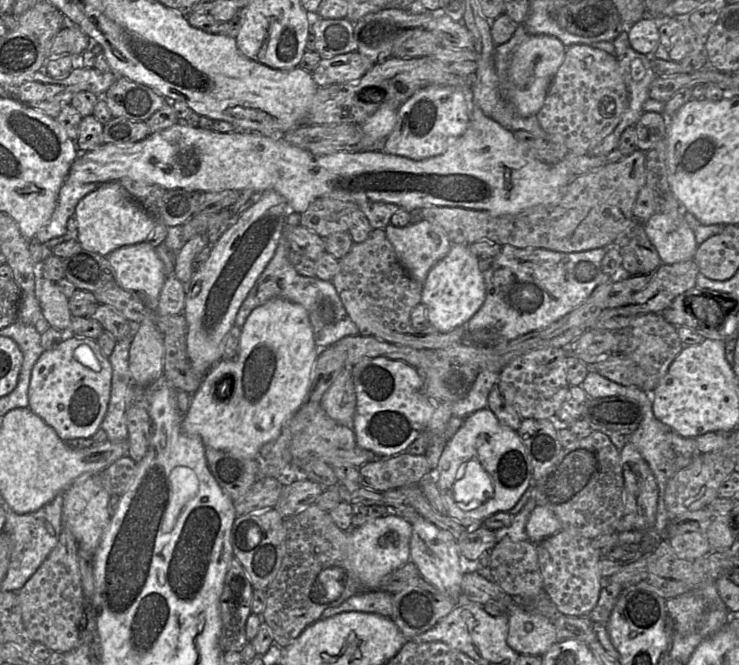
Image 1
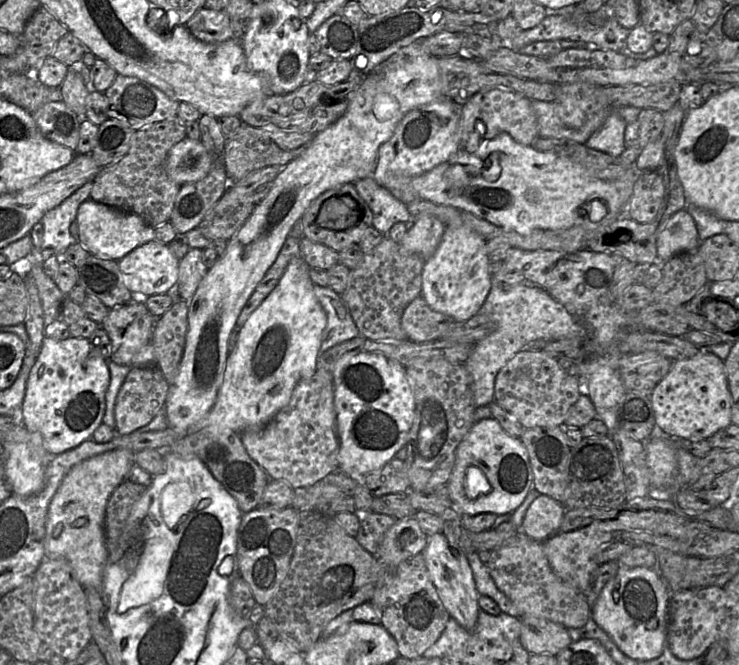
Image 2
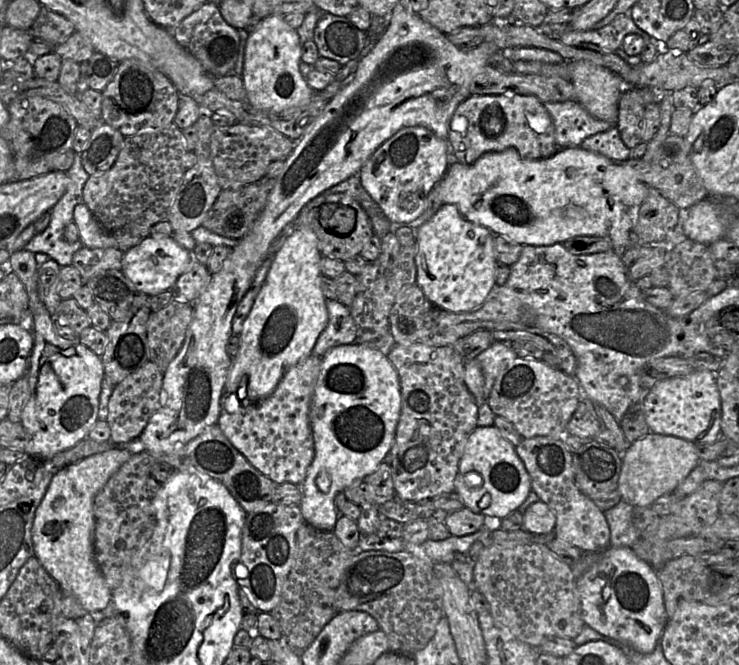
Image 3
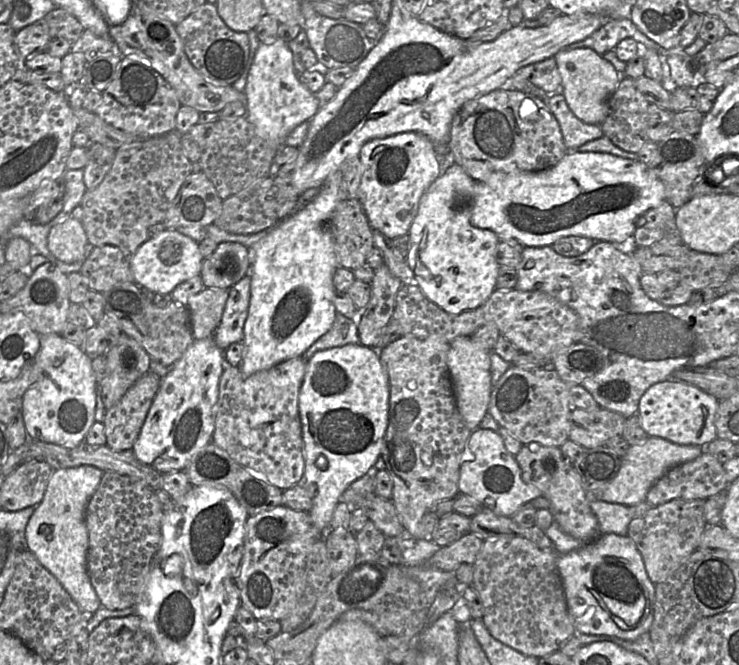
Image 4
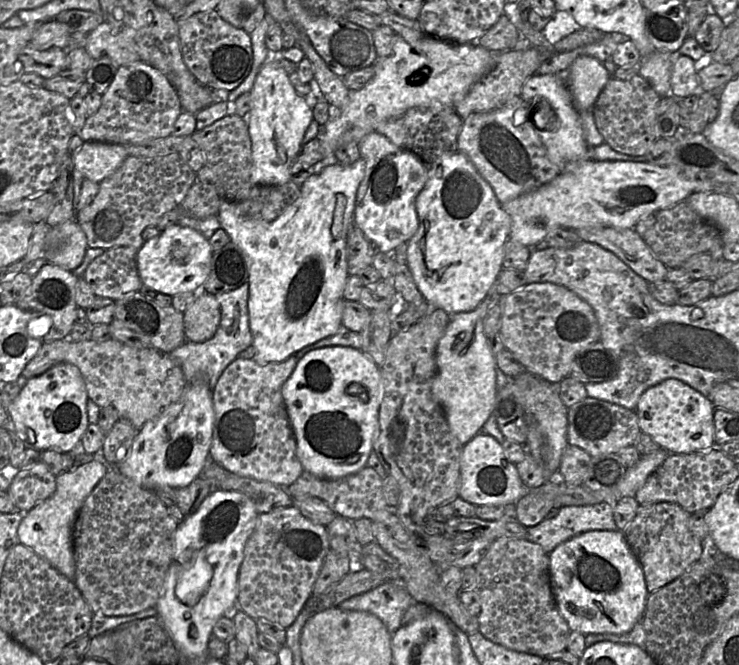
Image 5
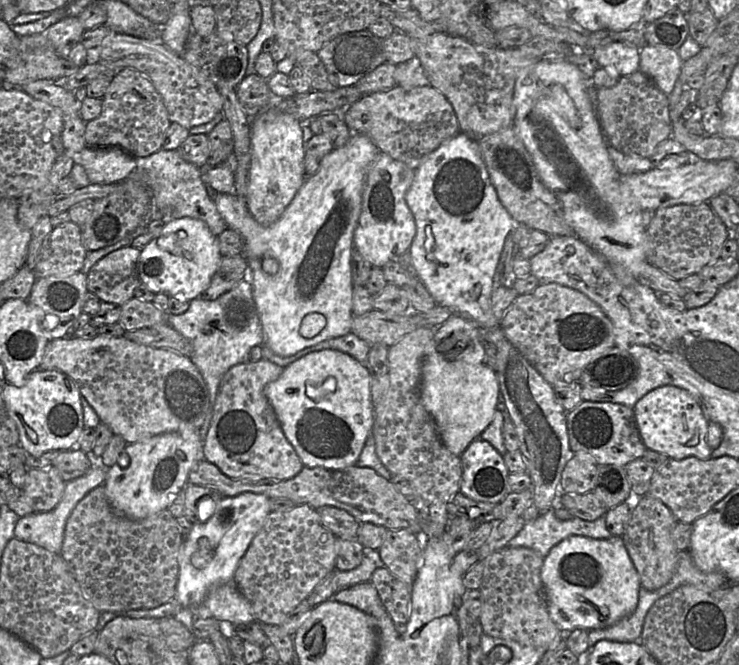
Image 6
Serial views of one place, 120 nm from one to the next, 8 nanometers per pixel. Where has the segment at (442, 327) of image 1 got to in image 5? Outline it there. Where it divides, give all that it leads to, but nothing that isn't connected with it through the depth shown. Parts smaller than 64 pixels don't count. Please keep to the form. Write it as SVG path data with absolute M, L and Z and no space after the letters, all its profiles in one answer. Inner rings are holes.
M462 152L445 153L428 166L428 180L415 201L419 227L408 241L407 266L431 305L450 315L471 312L489 294L504 269L504 248L510 238L511 219L490 184Z

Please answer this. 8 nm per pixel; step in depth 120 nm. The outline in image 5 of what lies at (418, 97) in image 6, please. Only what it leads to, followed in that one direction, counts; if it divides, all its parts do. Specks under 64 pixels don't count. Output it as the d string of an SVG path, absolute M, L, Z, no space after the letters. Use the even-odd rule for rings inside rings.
M453 107L410 108L404 114L381 123L376 132L387 137L396 146L411 151L425 164L431 165L443 154L458 151L462 120Z

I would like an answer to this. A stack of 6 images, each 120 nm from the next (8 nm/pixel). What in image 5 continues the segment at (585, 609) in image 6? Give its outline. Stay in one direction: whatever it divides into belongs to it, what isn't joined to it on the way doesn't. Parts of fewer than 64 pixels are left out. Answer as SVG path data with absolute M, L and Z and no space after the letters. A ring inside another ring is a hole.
M589 531L561 543L549 554L549 573L555 602L571 632L626 634L644 615L650 593L623 531Z

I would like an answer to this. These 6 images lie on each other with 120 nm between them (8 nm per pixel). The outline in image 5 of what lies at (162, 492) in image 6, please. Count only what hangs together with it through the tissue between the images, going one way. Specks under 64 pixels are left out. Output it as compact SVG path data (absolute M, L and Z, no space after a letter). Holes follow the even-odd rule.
M192 381L177 402L138 430L128 457L113 467L146 489L157 486L186 487L199 477L209 459L214 421L212 389L203 381Z

